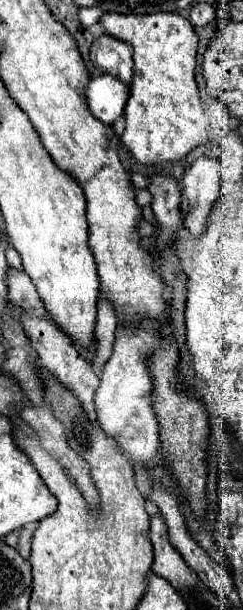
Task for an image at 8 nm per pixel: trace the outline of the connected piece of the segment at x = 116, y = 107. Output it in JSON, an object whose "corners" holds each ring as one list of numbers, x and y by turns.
{"corners":[[109,74,91,78,87,86,87,102,91,114,107,124,113,124,123,114,129,96,131,96,129,86]]}

